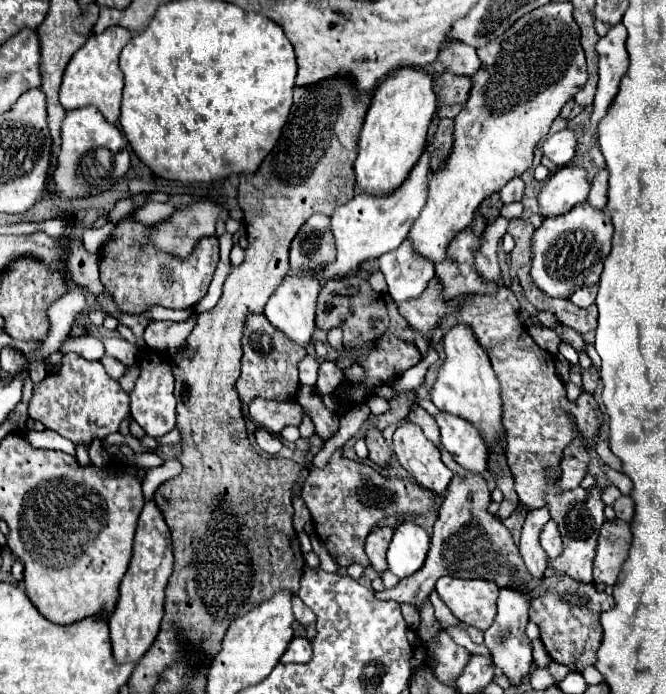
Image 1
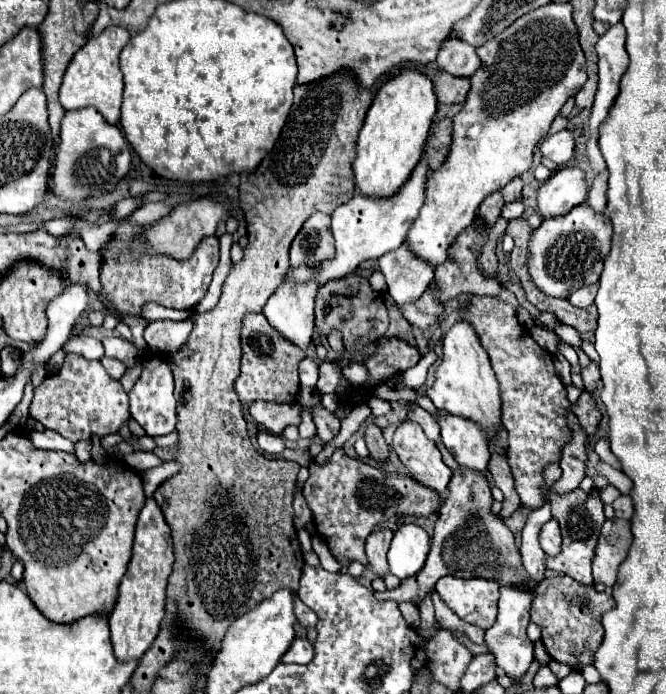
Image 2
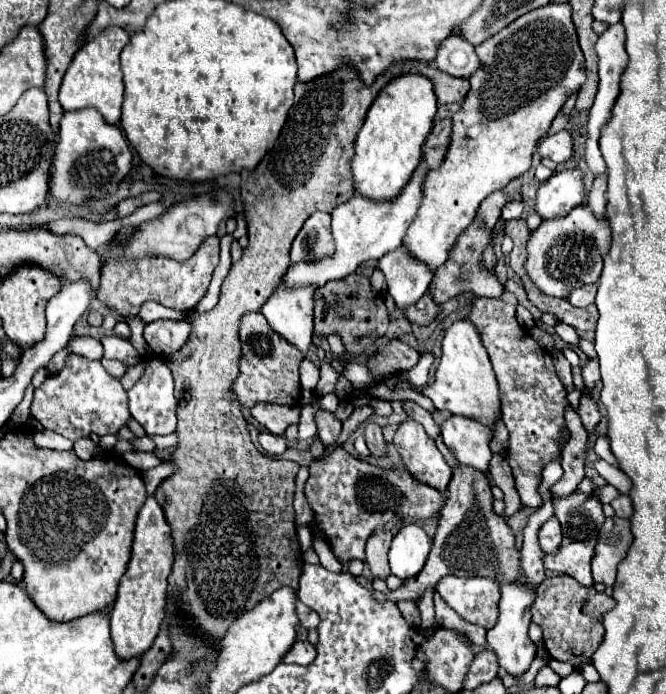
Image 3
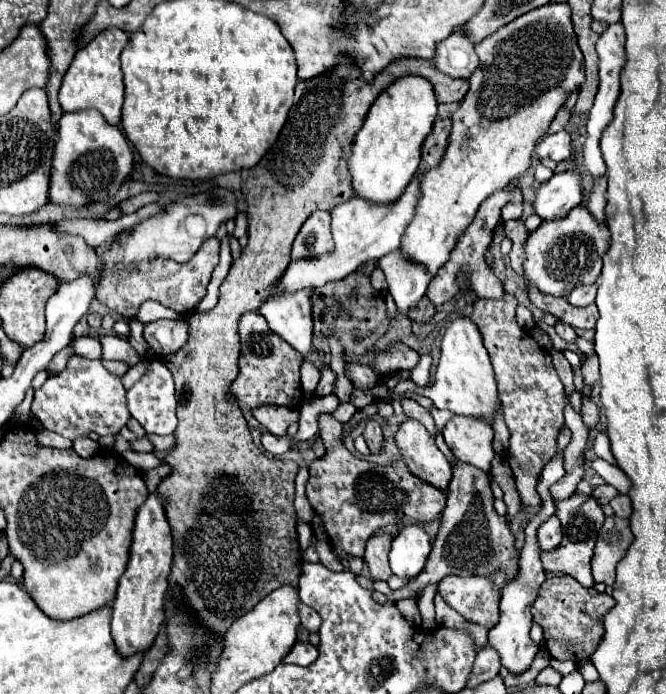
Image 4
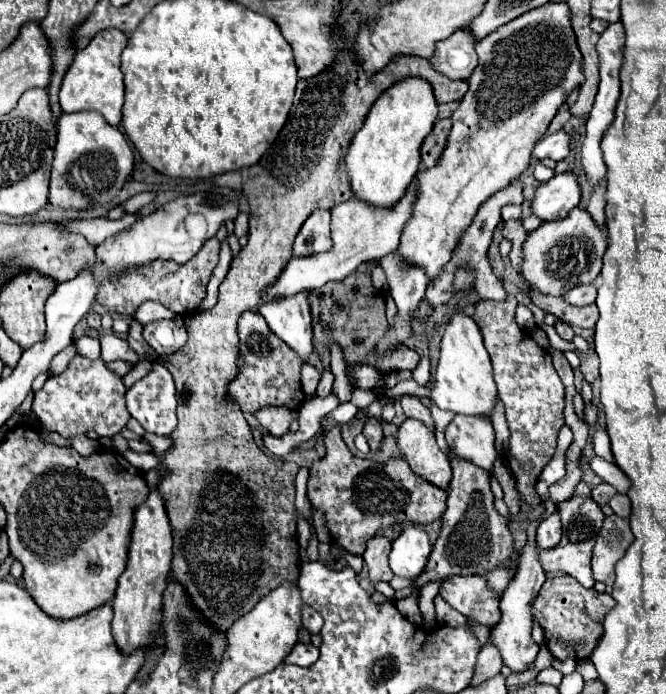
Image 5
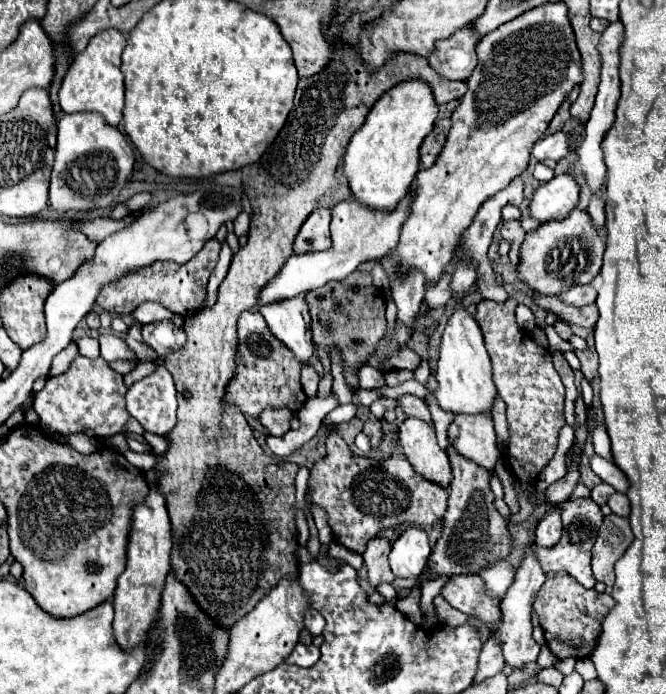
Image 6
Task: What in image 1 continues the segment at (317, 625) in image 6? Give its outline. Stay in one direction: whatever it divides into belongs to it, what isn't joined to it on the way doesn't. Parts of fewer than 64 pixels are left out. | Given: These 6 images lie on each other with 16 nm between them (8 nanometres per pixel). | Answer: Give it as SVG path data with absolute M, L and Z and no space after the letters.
M294 596L292 606L294 606L294 616L296 616L296 620L298 620L302 626L312 626L312 624L316 624L316 614L314 614L306 604L302 604L302 600L300 600L298 596Z

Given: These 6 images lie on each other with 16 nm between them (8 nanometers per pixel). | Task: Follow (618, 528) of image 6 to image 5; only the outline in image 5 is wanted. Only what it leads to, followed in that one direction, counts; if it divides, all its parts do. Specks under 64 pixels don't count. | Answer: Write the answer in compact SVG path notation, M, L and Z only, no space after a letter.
M616 514L604 518L592 550L592 572L598 582L604 582L606 586L614 584L614 564L624 556L632 540L634 536L626 518Z

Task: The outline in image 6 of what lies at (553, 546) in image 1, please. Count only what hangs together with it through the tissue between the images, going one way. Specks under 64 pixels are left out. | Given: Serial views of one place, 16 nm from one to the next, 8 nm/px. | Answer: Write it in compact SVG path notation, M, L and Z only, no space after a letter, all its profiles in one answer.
M556 504L554 510L544 516L544 520L538 524L536 528L536 538L534 542L540 544L540 546L552 546L556 544L556 540L560 540L560 534L562 534L562 516L560 516L560 510L562 504Z

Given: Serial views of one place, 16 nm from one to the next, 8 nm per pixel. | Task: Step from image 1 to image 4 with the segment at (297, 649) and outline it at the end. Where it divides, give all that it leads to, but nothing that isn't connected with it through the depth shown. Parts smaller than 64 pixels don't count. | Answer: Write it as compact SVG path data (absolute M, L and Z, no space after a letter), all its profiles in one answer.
M298 642L298 644L296 644L292 650L290 650L290 654L284 658L284 662L286 662L286 664L308 666L308 664L316 662L316 658L318 658L318 648L316 648L316 646Z

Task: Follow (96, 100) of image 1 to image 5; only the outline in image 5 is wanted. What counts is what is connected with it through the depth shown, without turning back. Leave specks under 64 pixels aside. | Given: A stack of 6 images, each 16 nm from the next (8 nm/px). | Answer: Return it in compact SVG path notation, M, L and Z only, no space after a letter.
M108 28L96 34L90 44L74 56L70 64L62 88L60 88L60 106L62 112L82 112L82 110L96 110L104 116L110 126L118 126L122 120L122 106L124 106L124 78L120 72L120 54L126 46L126 34Z

